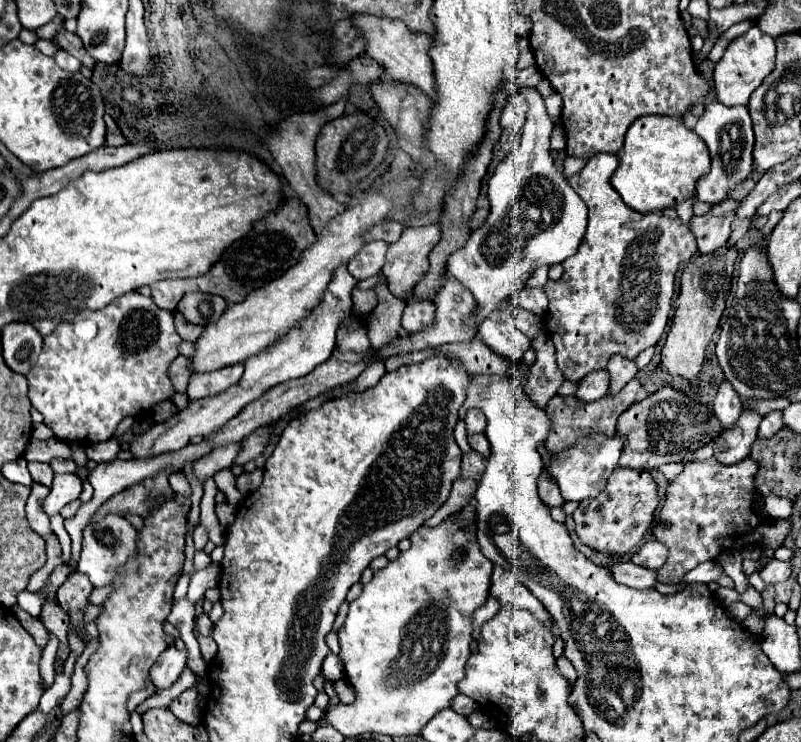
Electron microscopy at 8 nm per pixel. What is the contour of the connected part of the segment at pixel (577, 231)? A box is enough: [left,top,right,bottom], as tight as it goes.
[447,88,587,324]

